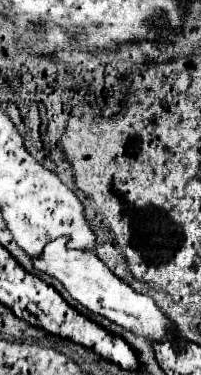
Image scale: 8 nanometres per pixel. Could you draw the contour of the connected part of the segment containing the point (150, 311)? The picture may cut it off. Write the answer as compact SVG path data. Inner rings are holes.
M58 238L58 240L44 246L42 256L38 260L34 260L34 266L40 272L46 272L46 274L54 276L56 280L60 280L64 284L64 288L68 290L68 294L76 302L86 306L90 312L100 314L100 316L124 326L126 330L146 338L152 344L166 342L166 340L174 342L176 352L180 354L182 344L184 344L184 336L180 334L178 326L156 306L156 302L150 296L132 290L126 282L122 282L122 278L112 274L98 260L98 256L94 252L90 252L90 250L70 250L70 248L66 248L66 238Z

